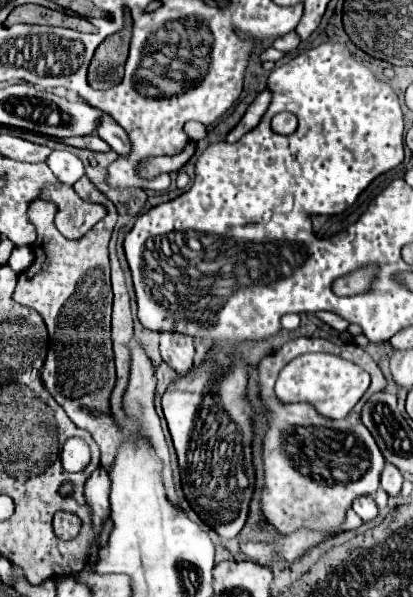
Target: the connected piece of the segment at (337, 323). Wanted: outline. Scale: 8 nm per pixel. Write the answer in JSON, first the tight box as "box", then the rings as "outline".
{"box":[318,311,348,331],"outline":[[[320,311],[320,313],[318,313],[318,319],[324,321],[324,323],[328,323],[328,325],[330,325],[332,329],[336,329],[336,331],[346,331],[346,327],[348,327],[348,321],[342,319],[342,317],[338,317],[338,315],[334,315],[334,313]]]}

